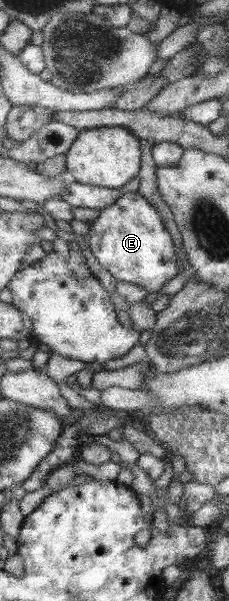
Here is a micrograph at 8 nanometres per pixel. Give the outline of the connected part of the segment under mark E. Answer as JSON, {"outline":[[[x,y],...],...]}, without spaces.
{"outline":[[[137,190],[103,208],[89,226],[91,252],[116,280],[133,283],[148,293],[161,291],[179,273],[179,250],[159,212]]]}

